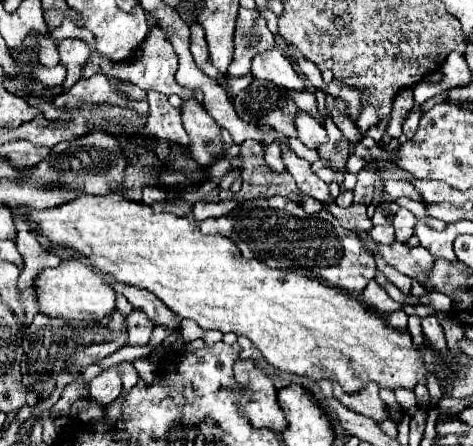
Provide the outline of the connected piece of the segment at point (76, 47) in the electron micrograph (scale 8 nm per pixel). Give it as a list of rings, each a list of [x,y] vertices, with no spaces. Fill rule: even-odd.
[[[69,38],[59,42],[59,54],[61,54],[61,64],[67,68],[67,78],[63,82],[63,88],[69,90],[75,82],[81,80],[81,68],[89,60],[91,50],[83,40]]]

